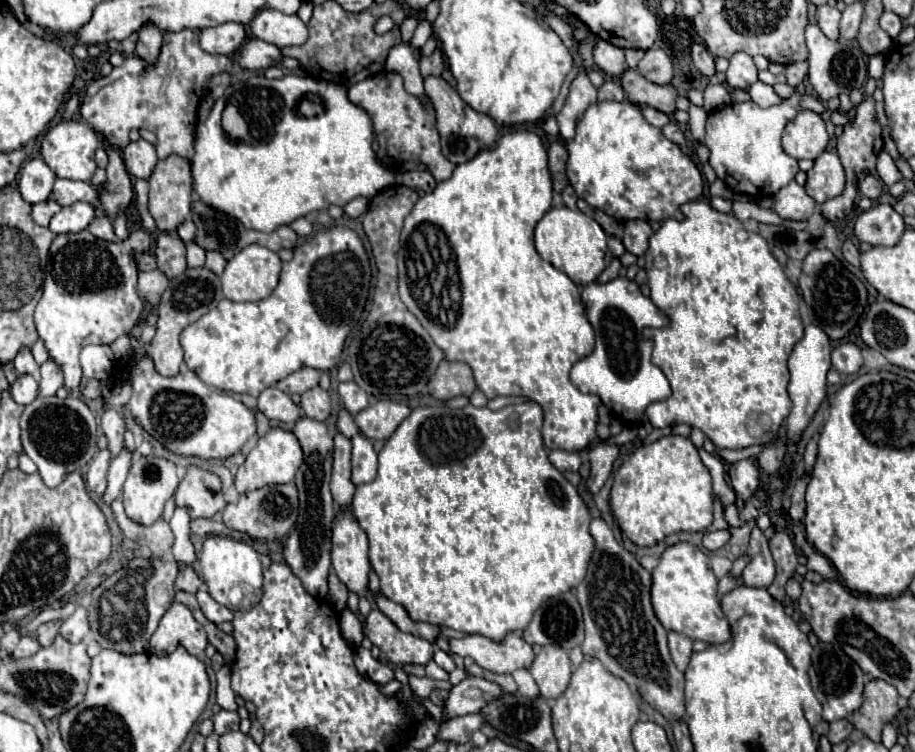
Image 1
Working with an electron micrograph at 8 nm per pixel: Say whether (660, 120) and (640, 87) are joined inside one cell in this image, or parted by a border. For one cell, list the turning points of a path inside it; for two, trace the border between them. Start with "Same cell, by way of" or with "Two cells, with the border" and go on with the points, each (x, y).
Two cells, with the border (640, 107), (651, 106), (656, 110), (660, 110), (660, 112), (663, 112), (664, 114), (672, 116)

